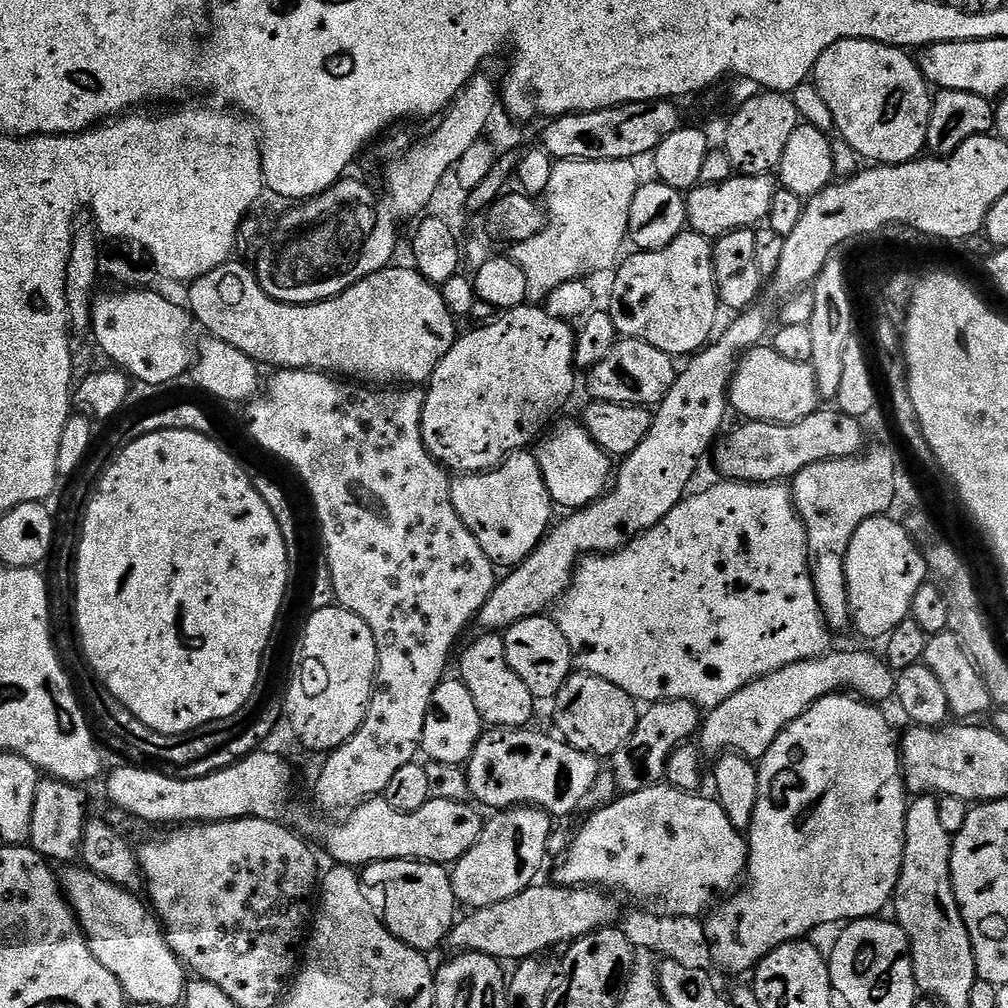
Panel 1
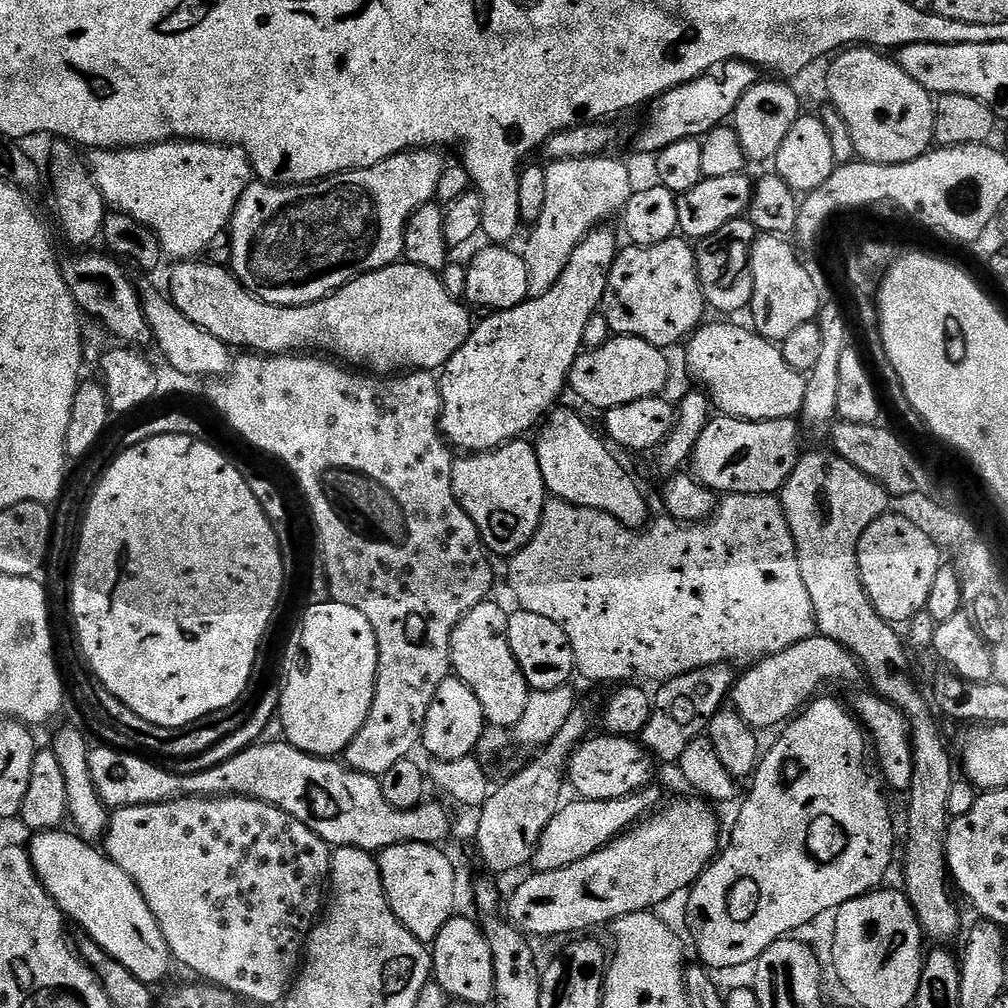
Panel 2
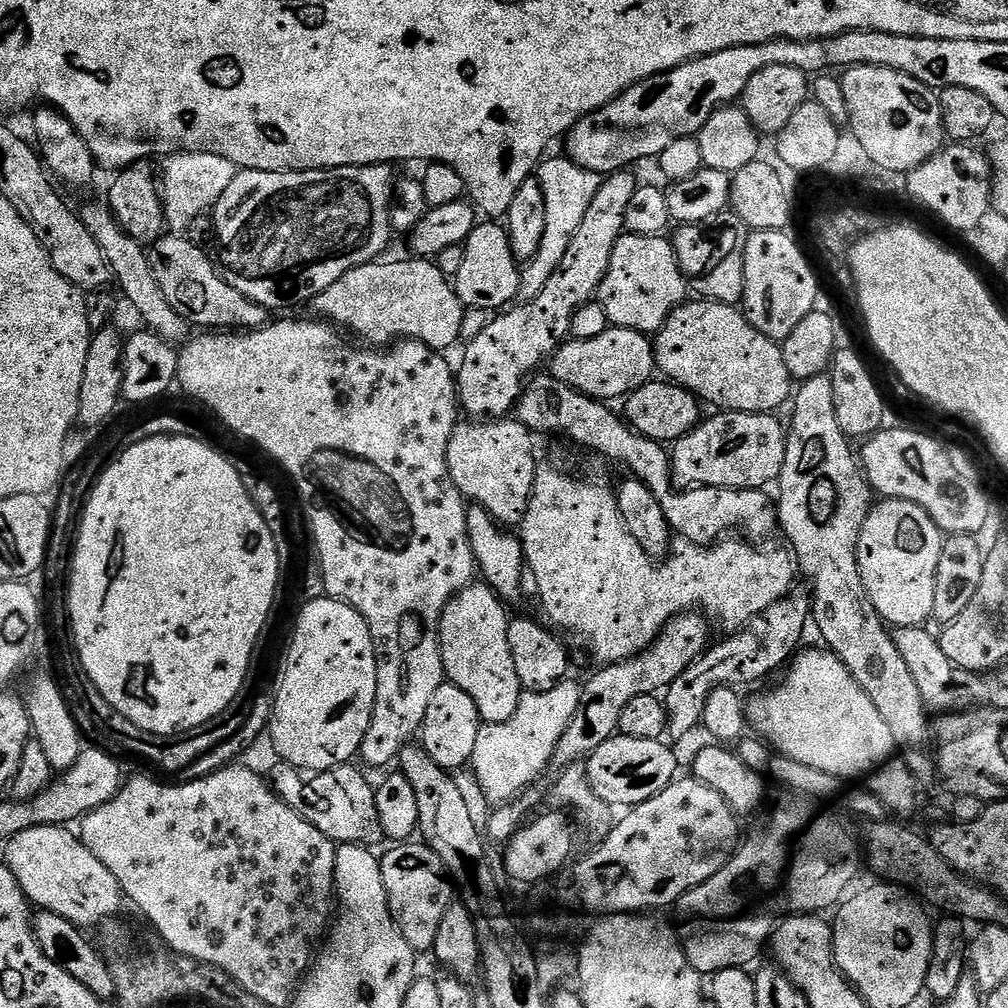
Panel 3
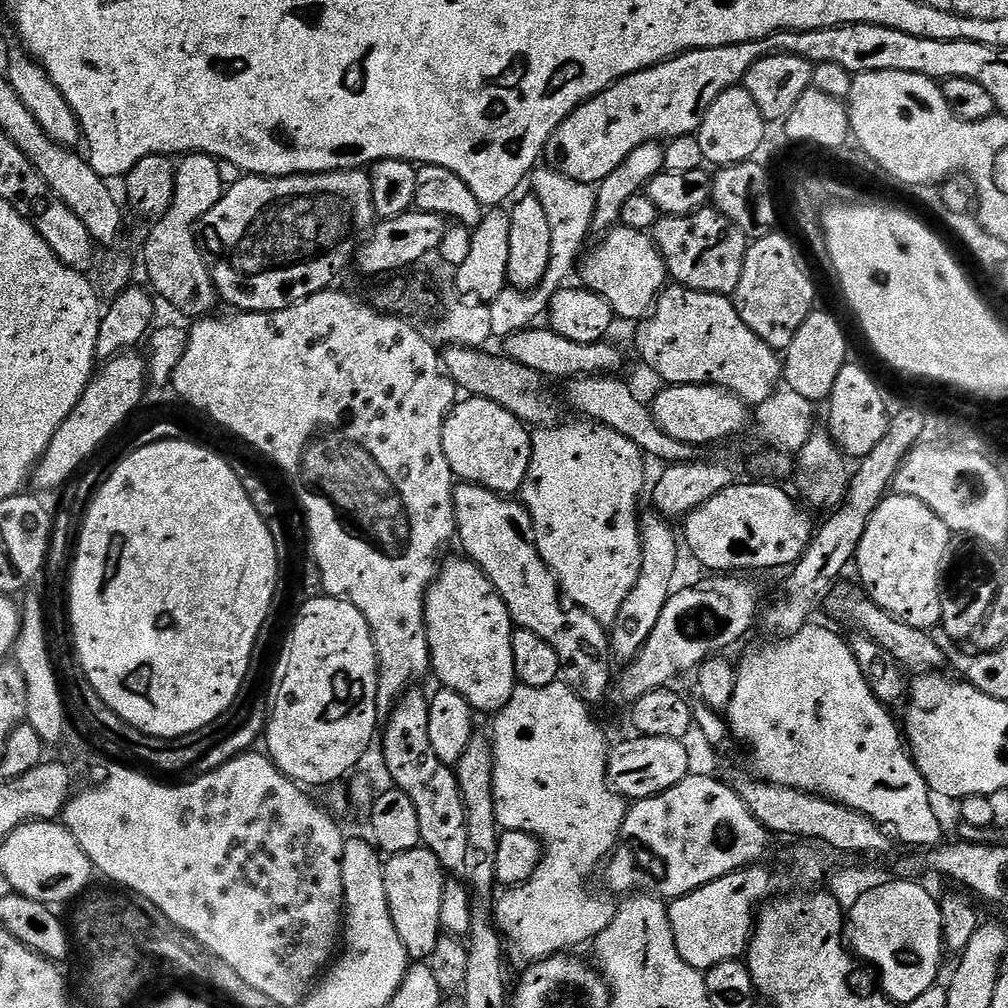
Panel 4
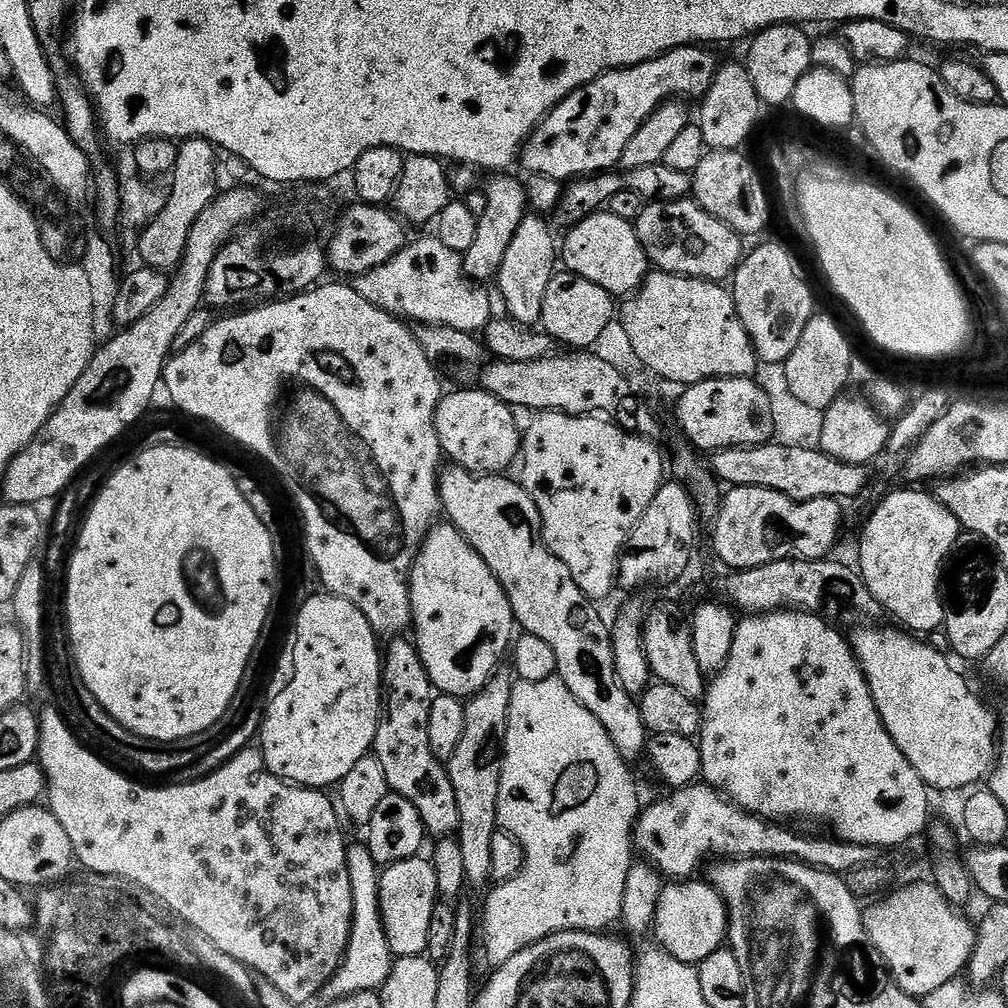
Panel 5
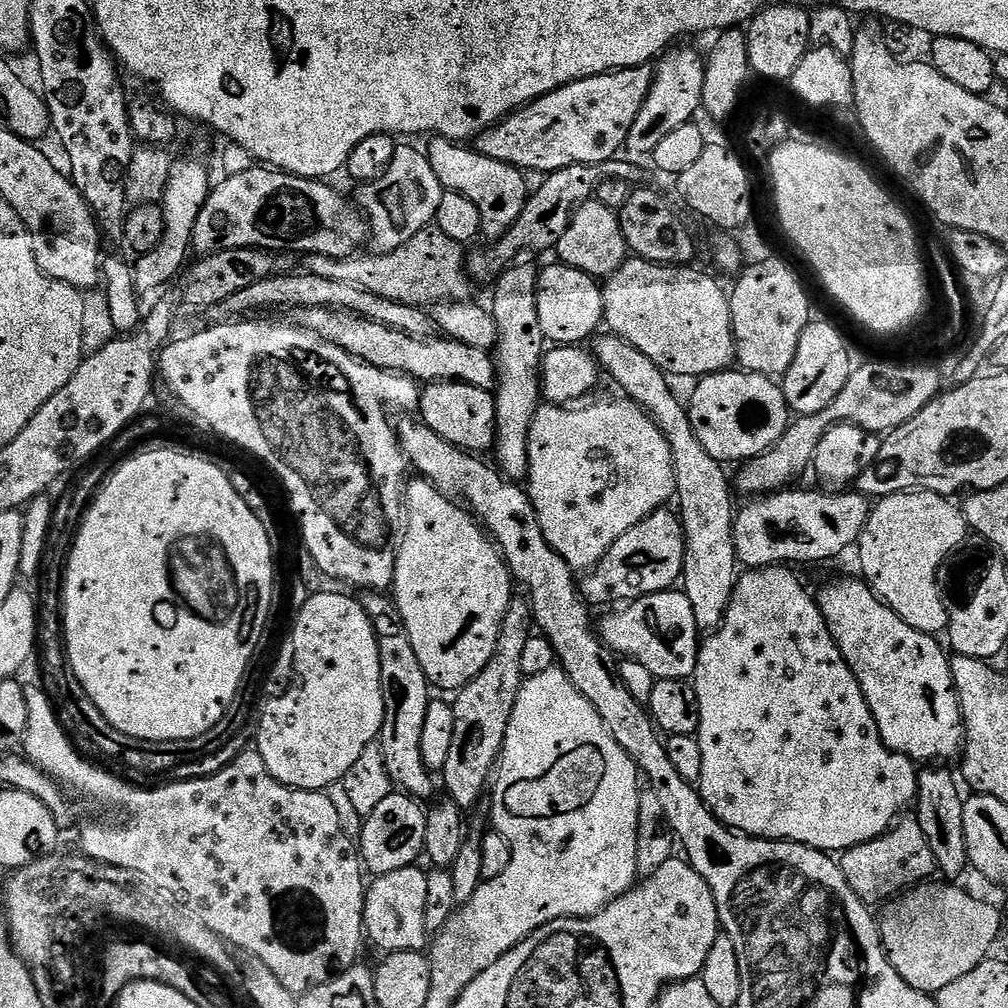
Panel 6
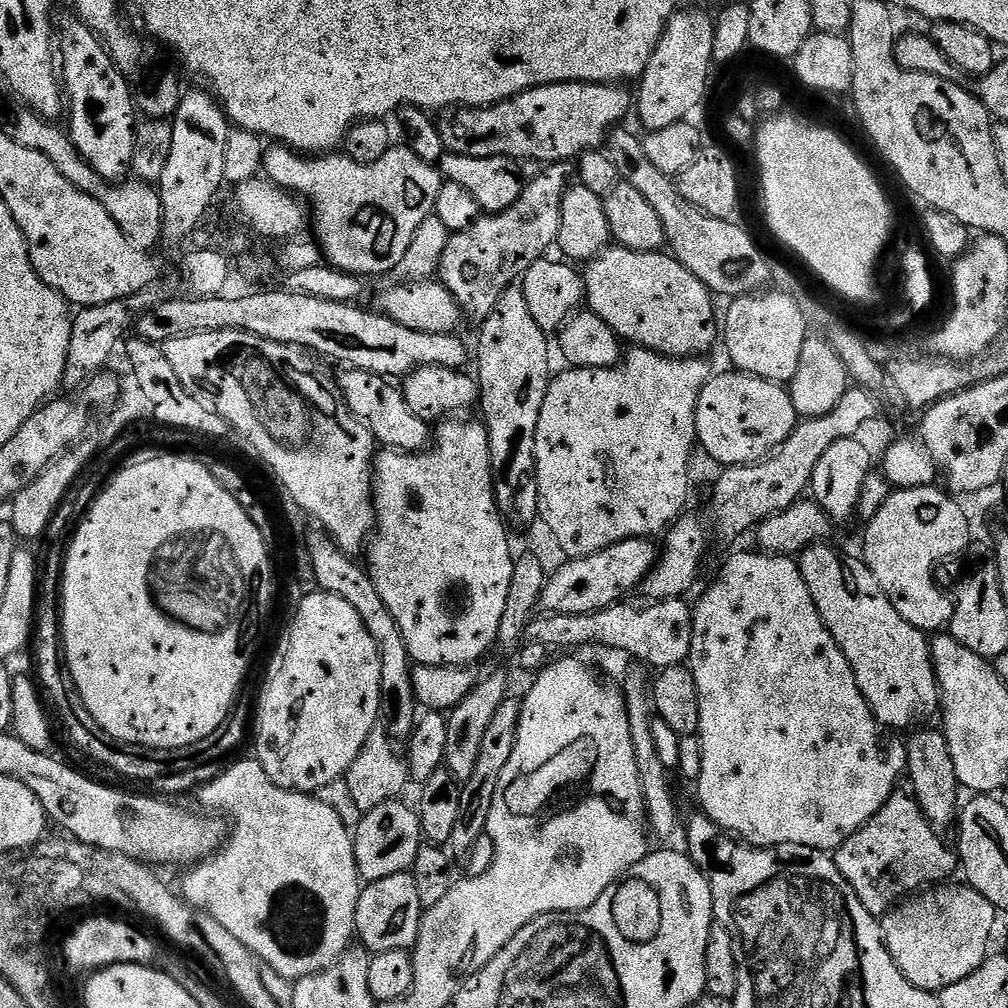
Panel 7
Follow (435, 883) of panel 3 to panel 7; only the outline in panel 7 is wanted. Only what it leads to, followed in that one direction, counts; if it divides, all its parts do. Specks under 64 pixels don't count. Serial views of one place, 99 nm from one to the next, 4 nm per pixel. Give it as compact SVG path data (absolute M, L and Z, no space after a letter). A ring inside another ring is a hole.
M411 871L373 880L360 889L356 911L356 936L359 943L372 954L386 950L408 950L415 945L420 933L421 915L418 886Z

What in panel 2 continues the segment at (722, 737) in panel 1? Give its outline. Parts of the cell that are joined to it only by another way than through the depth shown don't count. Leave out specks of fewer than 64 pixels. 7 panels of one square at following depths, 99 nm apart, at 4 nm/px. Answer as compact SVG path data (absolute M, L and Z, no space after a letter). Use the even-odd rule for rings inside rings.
M823 634L811 636L773 656L765 656L745 672L748 673L741 680L739 677L735 681L730 704L753 730L791 721L805 705L821 695L820 688L827 684L856 684L862 680L856 657Z

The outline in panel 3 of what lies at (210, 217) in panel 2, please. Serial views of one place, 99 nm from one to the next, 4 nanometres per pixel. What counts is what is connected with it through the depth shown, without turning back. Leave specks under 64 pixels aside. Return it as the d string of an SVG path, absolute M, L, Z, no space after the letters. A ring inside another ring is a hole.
M178 152L175 153L167 159L163 161L164 164L164 172L162 168L162 175L159 177L158 180L158 187L160 189L160 201L164 204L164 219L166 221L167 227L171 229L173 233L180 234L183 233L185 230L184 228L188 228L191 226L192 223L195 222L196 219L199 218L200 215L211 213L212 209L216 207L216 200L219 198L220 195L223 194L223 192L226 190L226 186L230 186L230 182L234 182L234 178L237 174L237 167L234 162L230 162L226 158L222 158L218 154L206 154L205 152Z

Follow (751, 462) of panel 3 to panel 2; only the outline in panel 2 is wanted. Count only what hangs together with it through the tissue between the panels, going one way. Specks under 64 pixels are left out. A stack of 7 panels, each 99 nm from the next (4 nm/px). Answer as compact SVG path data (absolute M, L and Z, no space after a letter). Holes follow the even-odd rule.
M716 414L709 419L708 425L702 430L702 434L698 438L698 442L692 451L692 459L690 461L691 471L694 473L695 479L701 484L711 488L717 494L731 494L734 496L771 496L779 493L783 489L784 484L790 478L790 474L794 470L794 466L799 462L802 455L802 447L800 448L800 428L796 425L795 419L790 420L739 420L733 416Z

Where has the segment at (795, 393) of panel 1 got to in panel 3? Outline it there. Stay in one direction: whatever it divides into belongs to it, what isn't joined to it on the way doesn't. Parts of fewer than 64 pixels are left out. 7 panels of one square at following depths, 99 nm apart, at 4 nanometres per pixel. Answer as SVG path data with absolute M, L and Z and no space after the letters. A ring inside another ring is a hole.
M692 298L675 308L668 316L668 320L660 327L660 331L654 336L654 351L656 353L656 367L662 373L665 372L667 379L673 384L678 384L682 388L687 388L693 396L699 398L705 405L713 404L713 409L726 412L767 412L775 413L775 408L780 408L789 403L794 392L794 381L790 370L786 370L784 361L784 349L777 341L766 338L758 330L750 326L750 322L744 317L743 311L739 307L730 304L719 304L716 300L706 300L703 298Z

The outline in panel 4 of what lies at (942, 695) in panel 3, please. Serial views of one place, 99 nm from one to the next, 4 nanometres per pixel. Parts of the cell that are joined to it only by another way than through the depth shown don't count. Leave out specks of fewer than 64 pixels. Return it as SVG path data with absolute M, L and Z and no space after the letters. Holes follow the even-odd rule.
M837 583L822 600L822 608L825 608L834 619L849 624L850 627L856 628L852 630L878 642L878 646L885 648L899 662L901 669L913 668L911 671L919 674L925 670L940 670L945 667L944 655L930 640L927 630L918 626L906 626L906 622L894 618L889 612L882 610L882 606L875 604L863 587L855 583L854 585L844 583Z

